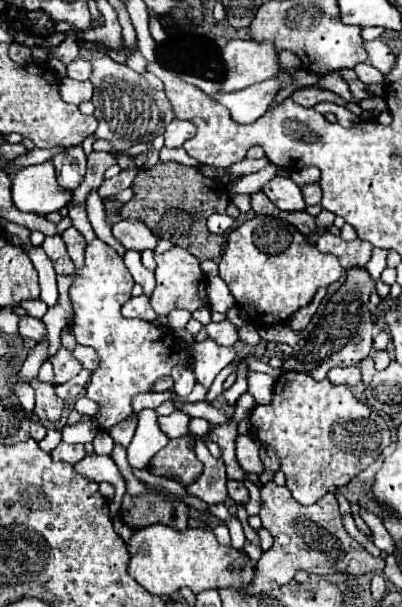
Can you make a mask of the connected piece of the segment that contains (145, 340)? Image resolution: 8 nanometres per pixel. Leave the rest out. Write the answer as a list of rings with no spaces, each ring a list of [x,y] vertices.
[[[94,239],[92,243],[88,243],[88,247],[86,247],[86,265],[74,277],[72,287],[70,287],[70,299],[72,299],[74,312],[73,323],[70,327],[72,327],[72,333],[74,333],[77,343],[94,347],[98,357],[100,357],[100,367],[96,371],[92,371],[90,383],[86,387],[86,397],[96,401],[98,407],[100,407],[100,411],[96,413],[96,421],[98,421],[98,427],[102,431],[110,431],[112,425],[128,419],[130,413],[134,413],[134,409],[132,409],[134,395],[150,393],[152,385],[160,377],[170,375],[172,365],[188,363],[188,353],[178,345],[178,339],[174,337],[174,333],[170,329],[156,329],[148,321],[122,317],[120,307],[122,307],[124,301],[128,301],[132,285],[134,285],[134,279],[132,279],[130,271],[126,269],[122,257],[110,245],[102,243],[100,239]]]

